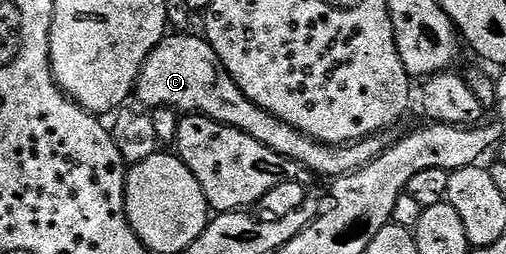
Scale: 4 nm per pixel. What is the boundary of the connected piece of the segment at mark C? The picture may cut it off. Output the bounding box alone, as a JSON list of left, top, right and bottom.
[135,33,394,177]

